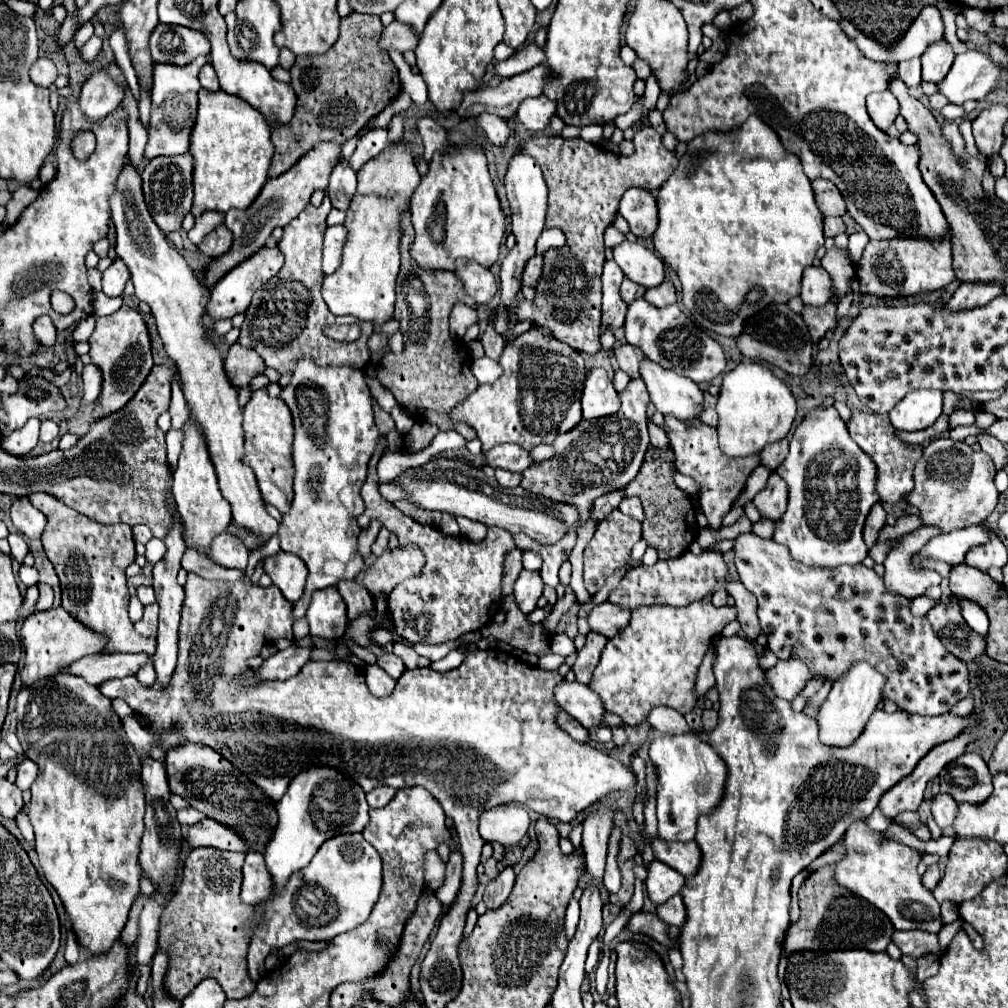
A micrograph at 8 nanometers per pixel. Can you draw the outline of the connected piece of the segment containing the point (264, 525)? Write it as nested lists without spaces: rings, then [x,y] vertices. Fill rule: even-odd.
[[[128,158],[108,202],[112,210],[112,222],[116,226],[116,254],[126,262],[130,270],[136,298],[144,300],[150,306],[164,348],[178,368],[190,414],[198,420],[198,424],[202,424],[202,432],[206,432],[206,444],[210,448],[210,458],[214,460],[222,496],[232,504],[234,524],[250,528],[252,532],[258,532],[258,536],[268,540],[278,532],[280,524],[264,510],[256,476],[252,468],[242,462],[244,432],[238,394],[226,380],[224,362],[218,354],[216,344],[206,338],[206,332],[202,328],[202,314],[210,292],[200,284],[182,254],[166,240],[164,232],[152,220],[142,194],[140,170]]]

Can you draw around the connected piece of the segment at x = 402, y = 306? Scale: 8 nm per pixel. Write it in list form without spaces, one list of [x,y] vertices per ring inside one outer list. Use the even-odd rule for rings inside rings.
[[[406,212],[402,220],[402,238],[400,238],[402,266],[400,266],[400,274],[396,282],[398,300],[396,300],[396,312],[394,312],[394,318],[400,320],[400,330],[404,334],[404,352],[384,356],[380,360],[380,368],[384,374],[378,374],[378,380],[394,394],[396,402],[402,402],[402,406],[410,412],[414,420],[430,422],[438,426],[438,430],[442,432],[456,430],[466,440],[474,440],[476,432],[466,428],[466,424],[458,428],[458,426],[452,426],[450,420],[446,420],[446,408],[454,408],[454,404],[460,404],[470,392],[474,392],[474,388],[478,388],[478,382],[474,380],[474,376],[468,376],[468,372],[464,374],[464,366],[468,362],[468,352],[464,344],[452,340],[450,330],[448,330],[448,314],[458,300],[464,300],[470,306],[476,306],[476,304],[474,300],[466,296],[462,282],[456,278],[454,272],[426,270],[418,266],[418,262],[412,260],[408,252],[412,238],[414,238],[414,228],[410,222],[410,214]],[[434,358],[440,360],[440,366],[434,366]]]

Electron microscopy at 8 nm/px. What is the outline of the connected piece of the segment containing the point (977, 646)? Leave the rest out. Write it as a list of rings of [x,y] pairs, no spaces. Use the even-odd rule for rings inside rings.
[[[938,602],[926,614],[926,618],[946,650],[952,652],[956,658],[974,660],[986,650],[986,640],[970,630],[956,602]]]

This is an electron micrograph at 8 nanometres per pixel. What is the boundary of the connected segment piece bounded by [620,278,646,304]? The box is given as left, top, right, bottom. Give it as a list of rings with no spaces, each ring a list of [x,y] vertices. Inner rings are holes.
[[[628,278],[622,282],[622,288],[620,288],[620,294],[624,296],[624,300],[626,300],[628,304],[630,304],[632,300],[644,296],[644,292],[646,292],[646,288],[642,288],[640,284],[636,284],[636,282],[628,280]]]

